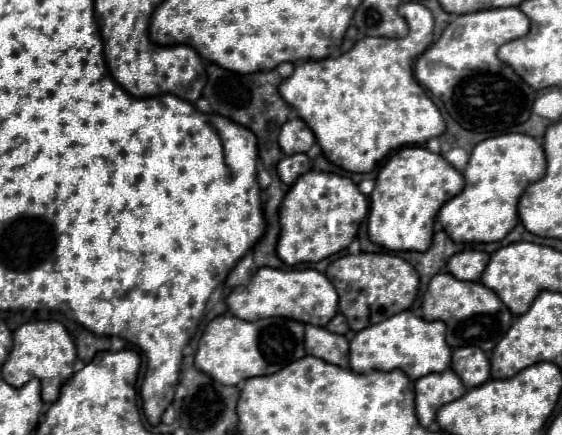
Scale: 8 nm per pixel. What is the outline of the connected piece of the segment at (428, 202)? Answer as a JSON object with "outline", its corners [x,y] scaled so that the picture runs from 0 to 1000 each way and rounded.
{"outline":[[[715,338],[680,379],[669,430],[658,444],[655,540],[690,577],[758,577],[772,540],[772,503],[783,476],[826,434],[826,407],[786,356],[758,338]]]}

